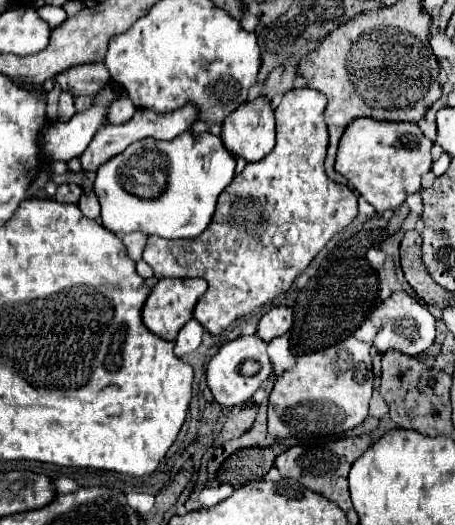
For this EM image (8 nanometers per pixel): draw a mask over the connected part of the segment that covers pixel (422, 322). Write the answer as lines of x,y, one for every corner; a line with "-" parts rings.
396,291
388,299
384,299
378,307
374,307
370,313
370,321
378,329
372,345
380,355
384,355
388,351
398,351
398,353
410,355
410,357
422,355
434,343
434,337
436,337
434,315
428,311
426,305
422,305
420,301
410,297
406,291

